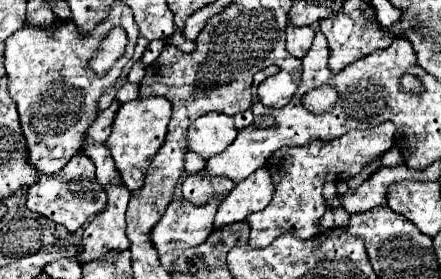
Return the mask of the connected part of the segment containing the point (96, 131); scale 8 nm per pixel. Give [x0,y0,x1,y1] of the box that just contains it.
[88,100,120,142]

